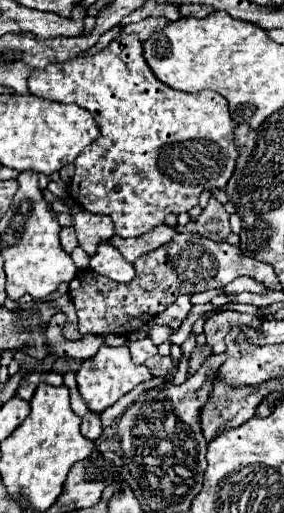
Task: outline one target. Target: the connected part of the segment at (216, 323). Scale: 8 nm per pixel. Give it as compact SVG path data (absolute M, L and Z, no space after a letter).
M225 310L225 312L219 312L215 316L211 316L207 322L205 322L205 334L207 334L207 344L213 348L215 354L221 354L225 352L225 336L227 332L233 328L233 326L239 326L239 324L245 324L249 328L259 328L261 326L261 318L257 316L249 316L249 314L243 314L241 312L235 312L235 310Z

